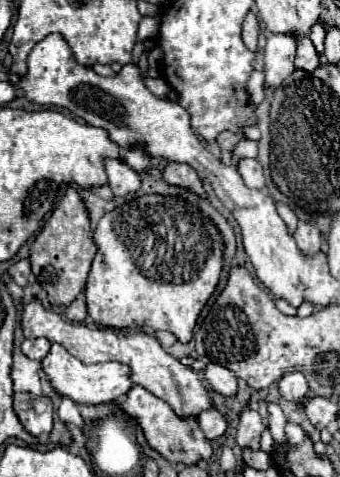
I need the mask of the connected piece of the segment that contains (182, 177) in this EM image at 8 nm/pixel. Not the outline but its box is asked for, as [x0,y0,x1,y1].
[163,162,207,198]

